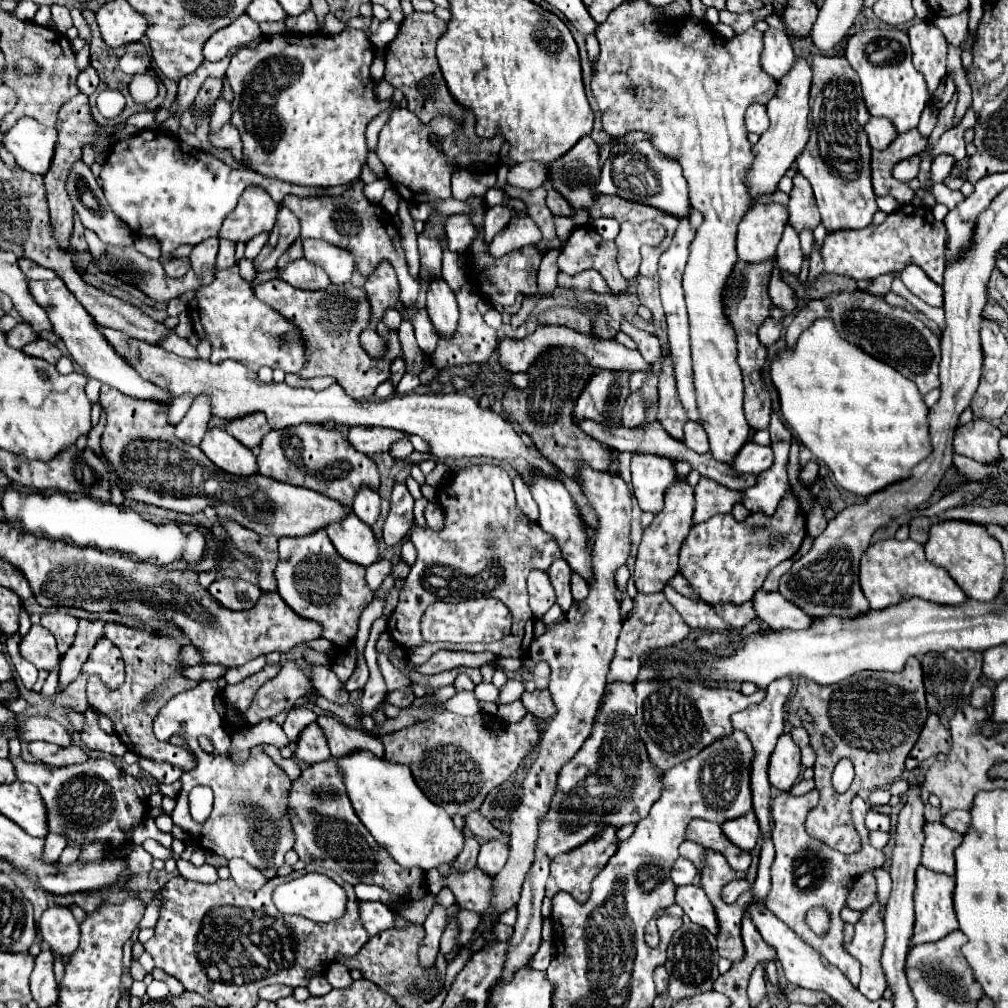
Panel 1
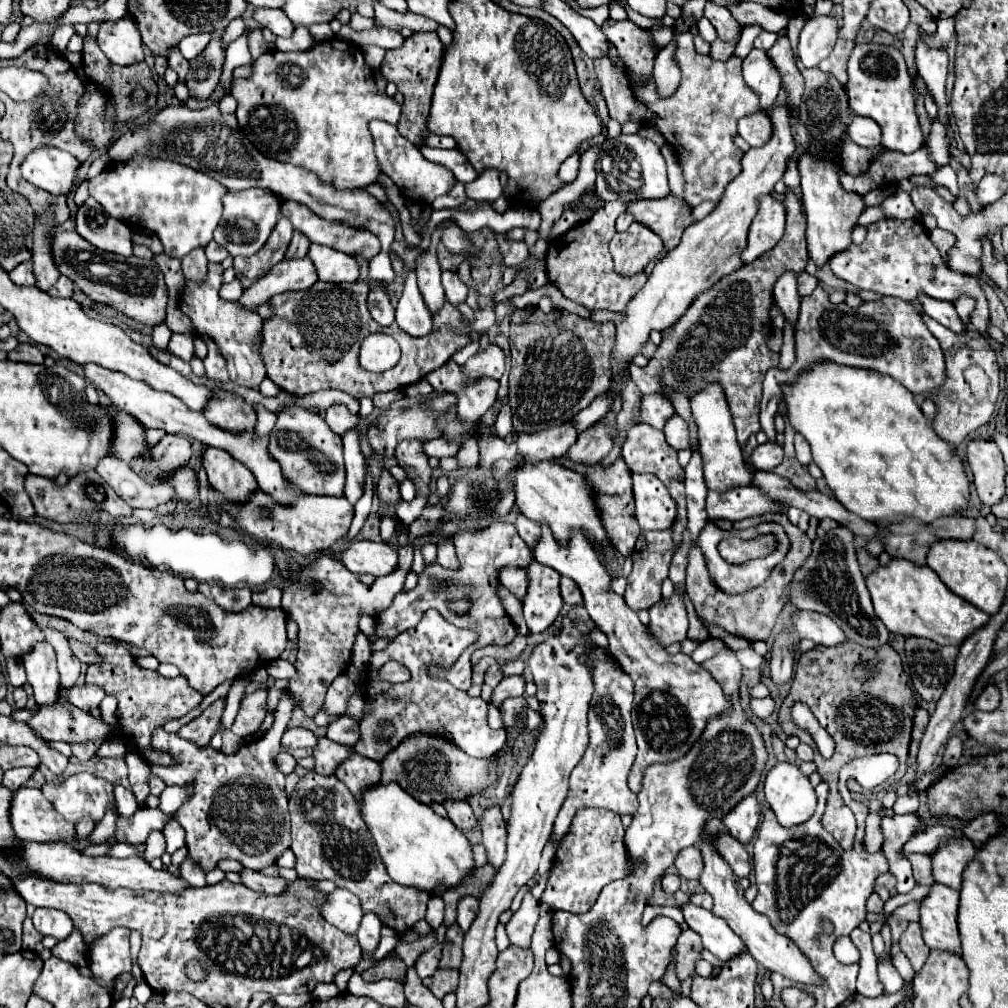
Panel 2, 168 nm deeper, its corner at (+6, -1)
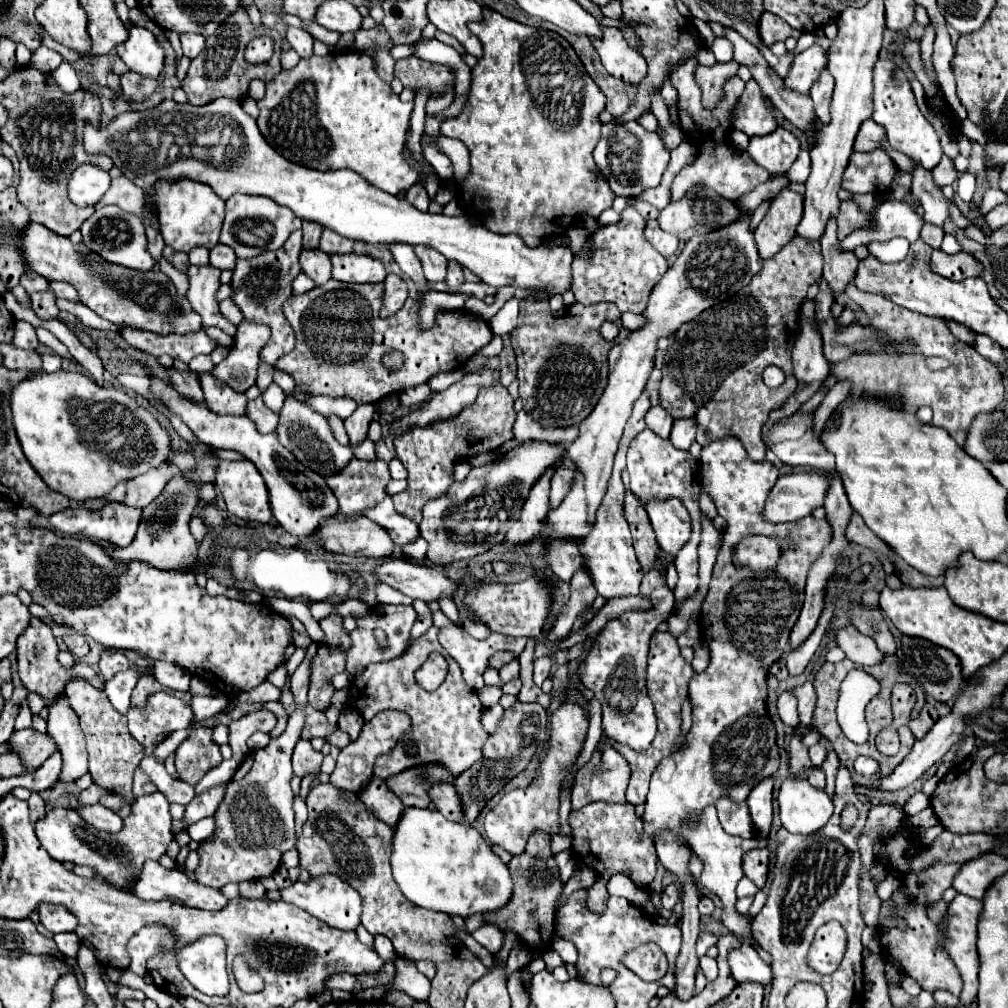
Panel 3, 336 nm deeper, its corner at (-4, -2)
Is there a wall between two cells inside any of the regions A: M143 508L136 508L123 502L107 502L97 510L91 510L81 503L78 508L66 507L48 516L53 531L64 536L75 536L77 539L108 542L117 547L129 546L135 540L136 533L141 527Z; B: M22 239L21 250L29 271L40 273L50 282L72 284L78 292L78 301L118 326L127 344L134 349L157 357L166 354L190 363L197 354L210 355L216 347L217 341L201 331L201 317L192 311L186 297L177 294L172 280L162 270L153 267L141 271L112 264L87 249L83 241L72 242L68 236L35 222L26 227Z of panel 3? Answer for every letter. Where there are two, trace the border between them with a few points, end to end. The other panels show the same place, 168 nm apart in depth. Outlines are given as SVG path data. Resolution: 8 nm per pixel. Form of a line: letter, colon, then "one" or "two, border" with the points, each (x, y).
A: one
B: two, border (121, 329), (126, 326), (133, 326), (164, 333), (200, 331)

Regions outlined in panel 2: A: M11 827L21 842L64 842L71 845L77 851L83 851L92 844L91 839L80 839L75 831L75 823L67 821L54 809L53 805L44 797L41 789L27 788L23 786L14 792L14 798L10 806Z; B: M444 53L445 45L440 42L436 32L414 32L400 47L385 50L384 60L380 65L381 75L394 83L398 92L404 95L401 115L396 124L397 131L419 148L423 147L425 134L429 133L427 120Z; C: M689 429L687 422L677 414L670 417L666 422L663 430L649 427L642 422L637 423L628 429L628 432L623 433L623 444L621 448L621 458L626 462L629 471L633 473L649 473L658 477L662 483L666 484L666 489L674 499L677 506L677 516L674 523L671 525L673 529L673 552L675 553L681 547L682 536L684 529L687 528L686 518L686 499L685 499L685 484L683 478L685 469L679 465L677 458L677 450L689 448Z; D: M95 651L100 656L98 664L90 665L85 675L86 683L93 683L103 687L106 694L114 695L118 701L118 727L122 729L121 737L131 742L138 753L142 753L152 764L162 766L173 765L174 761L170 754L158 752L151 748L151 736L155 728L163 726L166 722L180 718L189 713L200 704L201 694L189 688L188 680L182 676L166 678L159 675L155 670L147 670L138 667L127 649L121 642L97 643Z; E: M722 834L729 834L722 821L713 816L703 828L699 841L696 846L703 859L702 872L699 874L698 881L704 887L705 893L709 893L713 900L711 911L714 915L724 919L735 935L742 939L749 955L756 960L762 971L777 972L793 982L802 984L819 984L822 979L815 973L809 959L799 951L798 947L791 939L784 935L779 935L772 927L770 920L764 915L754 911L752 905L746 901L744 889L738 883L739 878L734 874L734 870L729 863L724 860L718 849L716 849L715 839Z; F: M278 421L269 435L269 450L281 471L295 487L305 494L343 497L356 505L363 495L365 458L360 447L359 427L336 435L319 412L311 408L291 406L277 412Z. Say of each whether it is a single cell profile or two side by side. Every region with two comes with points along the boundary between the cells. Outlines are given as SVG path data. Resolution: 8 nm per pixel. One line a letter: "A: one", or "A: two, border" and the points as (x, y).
A: one
B: one
C: two, border (663, 430), (665, 440), (676, 450)
D: one
E: one
F: two, border (341, 435), (344, 464), (344, 495)

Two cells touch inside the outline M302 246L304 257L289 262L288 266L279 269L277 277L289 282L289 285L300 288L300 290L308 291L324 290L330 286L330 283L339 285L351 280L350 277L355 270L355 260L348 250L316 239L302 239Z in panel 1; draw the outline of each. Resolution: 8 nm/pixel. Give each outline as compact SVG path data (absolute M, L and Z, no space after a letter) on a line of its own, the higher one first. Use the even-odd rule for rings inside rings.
M302 239L304 259L320 266L334 284L345 284L351 280L355 270L353 255L324 240Z
M304 258L289 262L288 266L279 269L277 277L300 290L308 291L324 290L331 283L328 274L320 266L315 266Z

